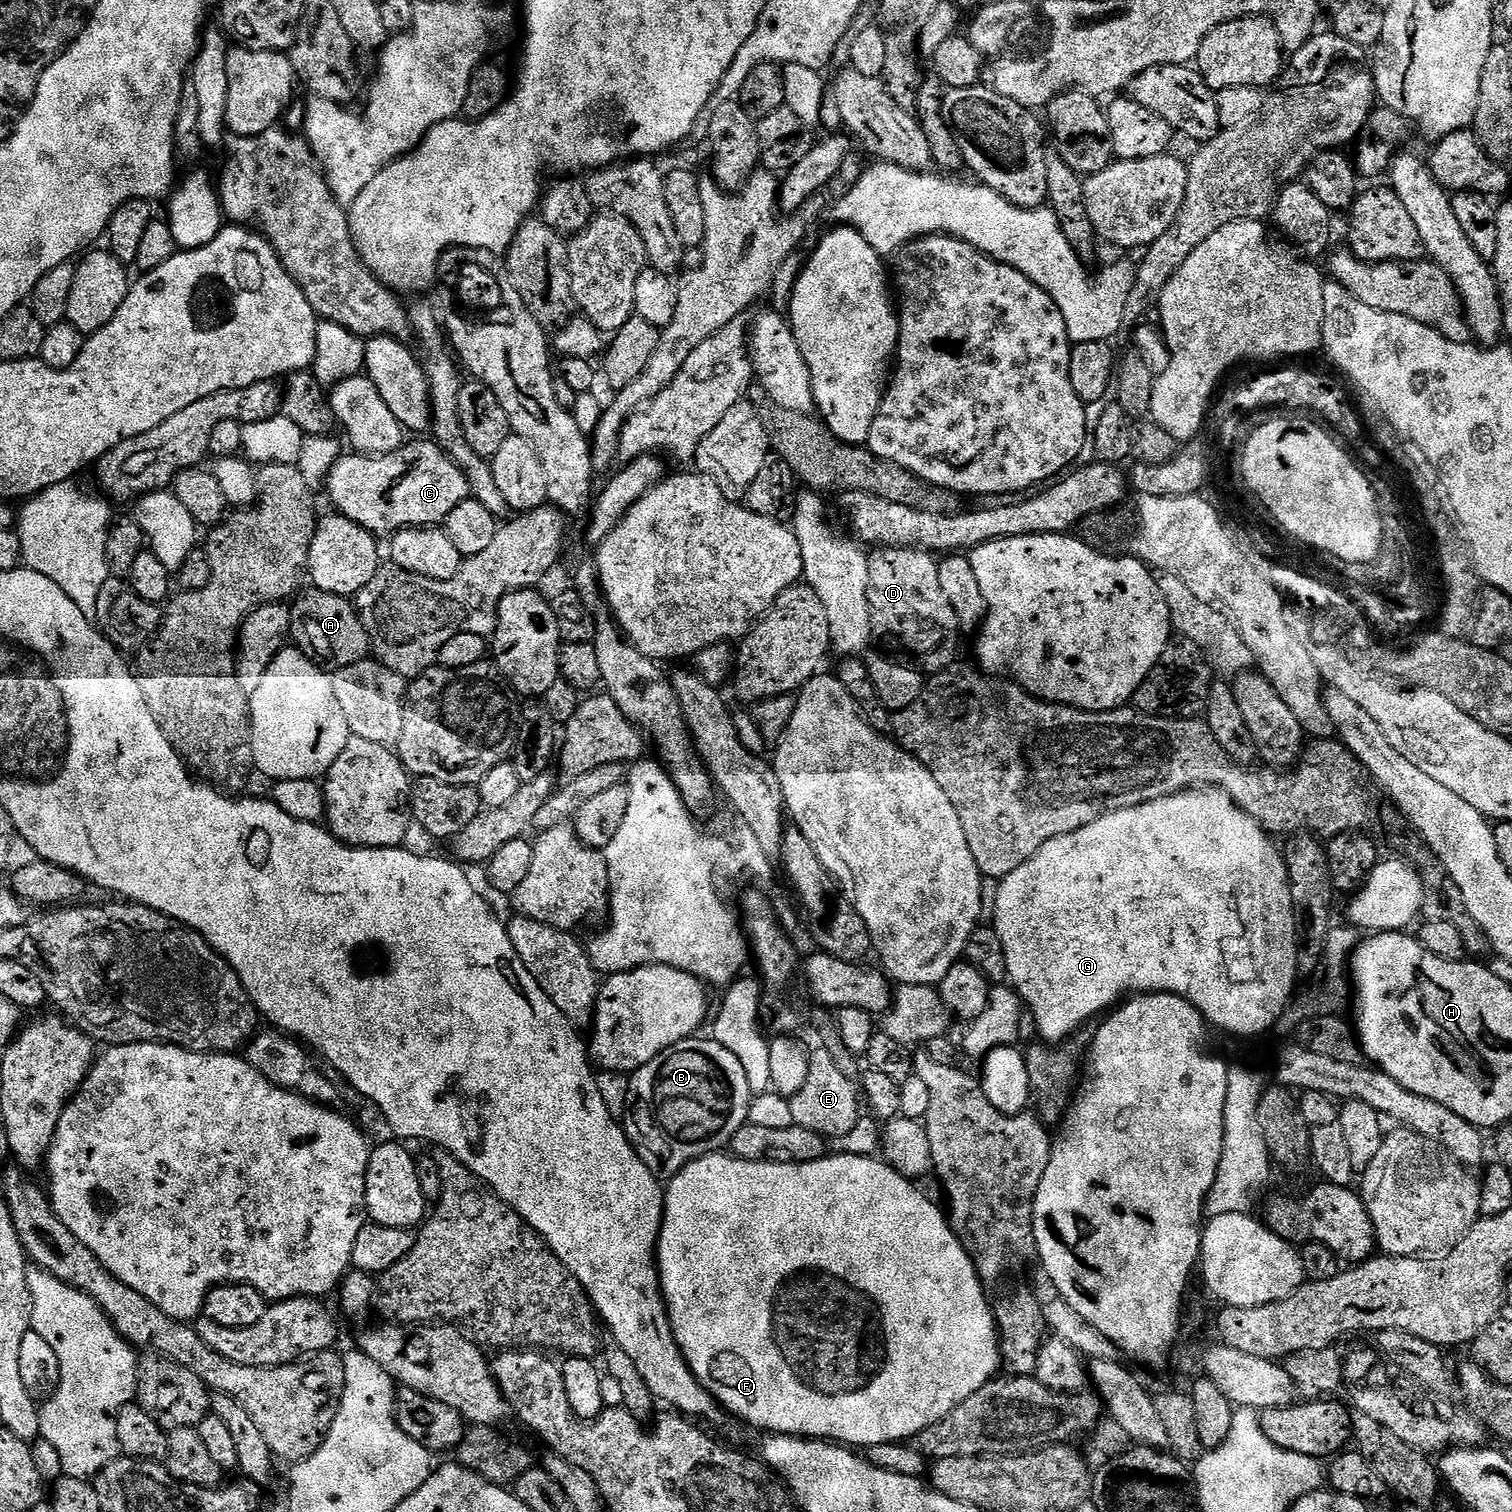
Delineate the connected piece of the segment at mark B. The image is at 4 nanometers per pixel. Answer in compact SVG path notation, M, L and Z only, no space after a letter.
M713 1038L700 1039L680 1040L674 1046L662 1050L662 1054L646 1062L646 1066L630 1076L622 1127L628 1141L632 1143L632 1149L657 1178L677 1176L692 1160L697 1160L700 1156L710 1156L731 1145L732 1135L748 1123L748 1107L753 1092L742 1063Z

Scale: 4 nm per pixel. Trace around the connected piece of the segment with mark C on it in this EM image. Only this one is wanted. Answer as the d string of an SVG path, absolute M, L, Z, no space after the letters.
M416 438L406 442L397 452L381 456L362 456L359 454L341 455L329 471L326 481L328 496L339 515L345 516L350 522L358 522L377 538L391 537L393 532L401 532L404 528L430 528L443 525L445 518L458 506L458 502L469 499L468 474L459 467L431 439Z

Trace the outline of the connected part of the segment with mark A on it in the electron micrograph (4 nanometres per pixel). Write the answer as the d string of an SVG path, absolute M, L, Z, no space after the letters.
M309 587L291 601L290 611L292 617L288 631L291 643L297 649L307 649L306 646L309 644L317 652L315 655L325 665L332 664L333 669L354 666L358 662L369 659L370 637L364 629L364 623L360 620L355 603L349 597Z

